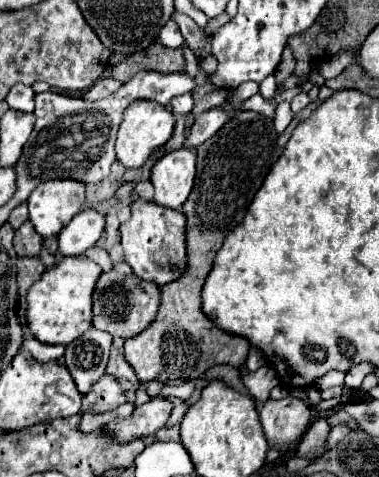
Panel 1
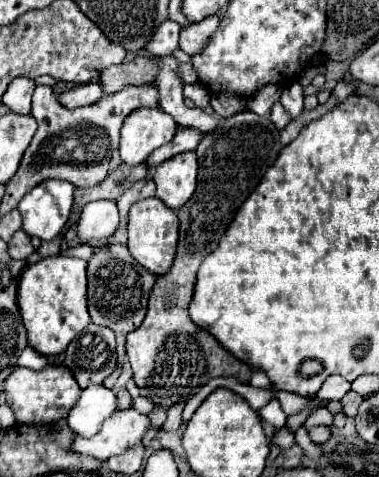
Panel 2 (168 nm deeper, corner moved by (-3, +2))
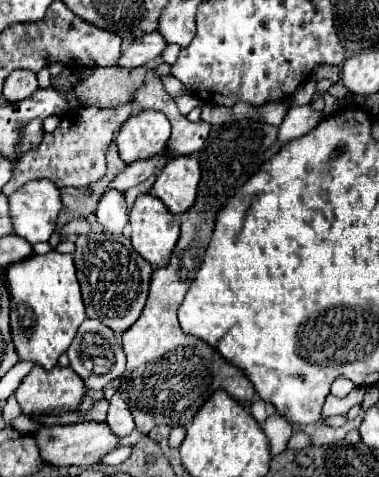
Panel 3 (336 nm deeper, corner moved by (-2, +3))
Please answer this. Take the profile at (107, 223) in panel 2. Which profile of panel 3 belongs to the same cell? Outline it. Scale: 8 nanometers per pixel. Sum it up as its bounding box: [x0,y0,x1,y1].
[97,191,129,233]

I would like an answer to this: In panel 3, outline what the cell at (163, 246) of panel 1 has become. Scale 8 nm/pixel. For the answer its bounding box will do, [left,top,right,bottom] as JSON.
[129,195,179,267]

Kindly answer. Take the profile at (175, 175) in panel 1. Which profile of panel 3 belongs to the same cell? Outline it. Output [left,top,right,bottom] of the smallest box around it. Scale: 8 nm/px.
[153,157,201,215]

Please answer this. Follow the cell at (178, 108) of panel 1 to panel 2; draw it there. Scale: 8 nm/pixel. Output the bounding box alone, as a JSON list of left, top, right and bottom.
[184,84,210,108]

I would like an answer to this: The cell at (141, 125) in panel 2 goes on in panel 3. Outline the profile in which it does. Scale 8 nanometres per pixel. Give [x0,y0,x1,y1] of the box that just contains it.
[115,111,171,163]

